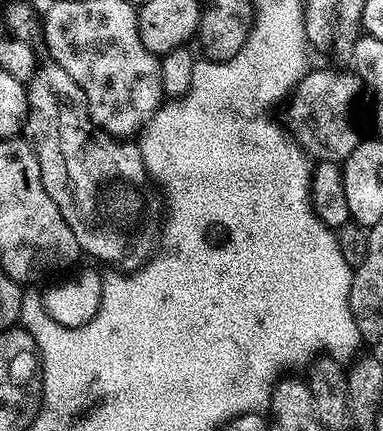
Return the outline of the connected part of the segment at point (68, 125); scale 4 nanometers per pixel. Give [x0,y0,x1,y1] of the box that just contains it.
[26,62,166,274]

